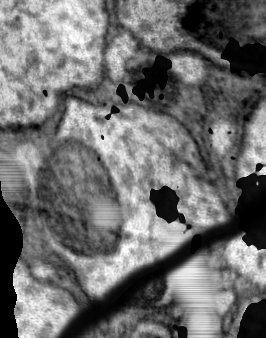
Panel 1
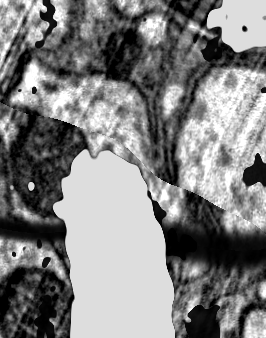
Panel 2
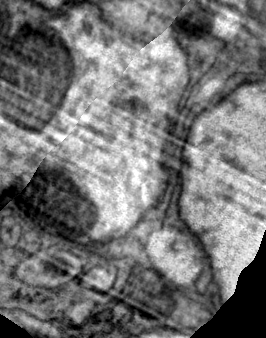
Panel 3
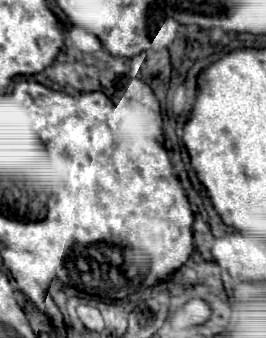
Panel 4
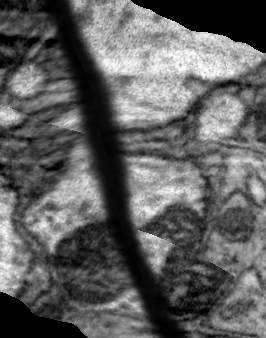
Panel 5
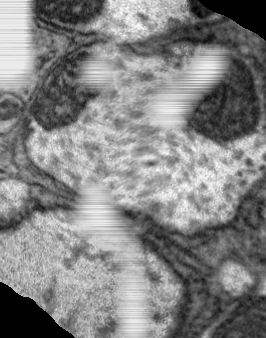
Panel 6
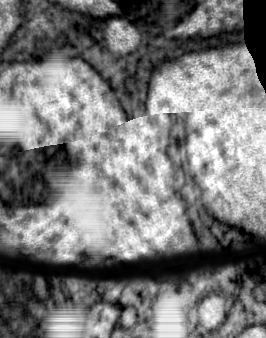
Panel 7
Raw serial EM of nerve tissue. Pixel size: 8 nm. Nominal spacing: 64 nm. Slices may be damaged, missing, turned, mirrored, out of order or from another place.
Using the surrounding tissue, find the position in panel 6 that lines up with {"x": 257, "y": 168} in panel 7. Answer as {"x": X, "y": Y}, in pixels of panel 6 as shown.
{"x": 70, "y": 265}

